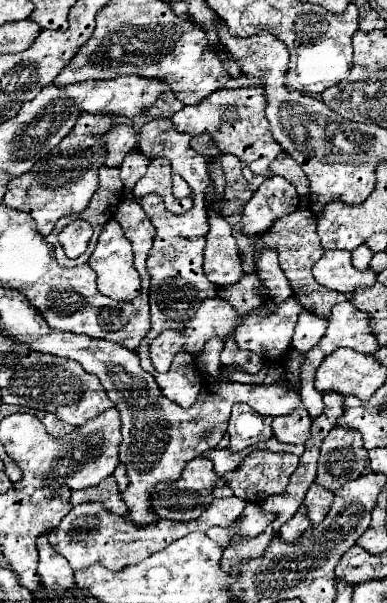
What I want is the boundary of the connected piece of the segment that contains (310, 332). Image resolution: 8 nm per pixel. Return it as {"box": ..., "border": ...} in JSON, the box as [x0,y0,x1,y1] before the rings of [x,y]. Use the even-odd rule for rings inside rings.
{"box":[292,311,326,351],"border":[[[304,311],[300,317],[298,317],[298,323],[296,323],[296,331],[294,331],[294,337],[292,337],[292,343],[296,349],[300,351],[308,351],[312,349],[320,337],[324,335],[326,331],[326,319],[318,317],[318,315],[310,315],[308,311]]]}

